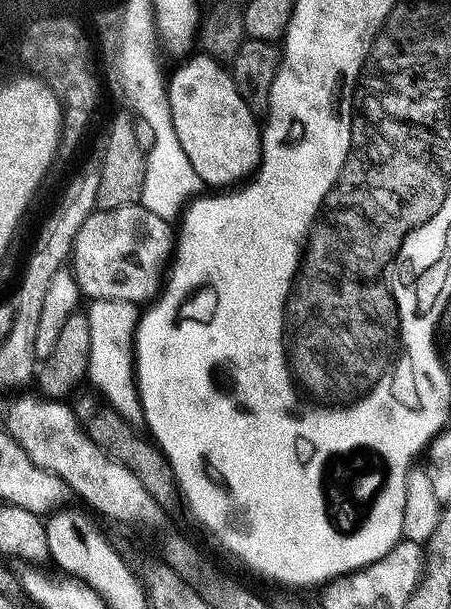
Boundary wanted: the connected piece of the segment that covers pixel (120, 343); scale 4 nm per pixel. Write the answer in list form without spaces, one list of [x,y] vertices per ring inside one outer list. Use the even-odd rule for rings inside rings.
[[[93,301],[89,307],[87,316],[92,328],[92,353],[89,354],[87,379],[96,388],[94,390],[126,421],[135,426],[143,425],[145,416],[138,396],[134,351],[134,337],[138,321],[141,320],[141,309],[137,304],[120,301]]]

